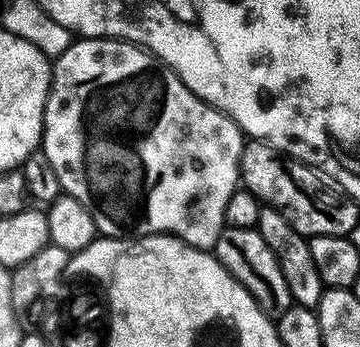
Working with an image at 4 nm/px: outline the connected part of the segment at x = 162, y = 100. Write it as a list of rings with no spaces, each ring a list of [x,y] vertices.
[[[81,38],[74,41],[55,58],[55,77],[45,111],[45,133],[43,135],[43,157],[51,164],[55,176],[62,183],[73,186],[76,197],[87,200],[93,212],[98,235],[107,238],[144,236],[147,234],[171,234],[175,238],[194,246],[196,250],[212,251],[217,245],[222,230],[226,229],[225,213],[231,196],[239,188],[241,176],[241,151],[243,132],[233,123],[229,115],[217,110],[209,102],[204,102],[187,84],[181,75],[176,74],[166,62],[161,61],[148,50],[119,38]]]

